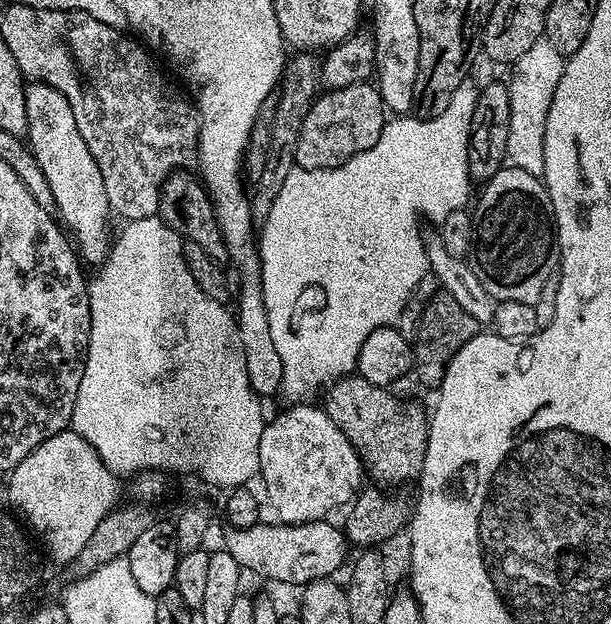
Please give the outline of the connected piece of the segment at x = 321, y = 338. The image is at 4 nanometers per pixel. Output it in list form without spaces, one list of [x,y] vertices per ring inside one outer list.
[[[471,79],[461,81],[455,89],[454,95],[447,103],[445,111],[439,115],[419,118],[415,115],[399,115],[386,120],[383,131],[380,132],[379,140],[374,147],[360,152],[347,163],[343,163],[334,169],[303,169],[295,167],[283,180],[271,205],[270,214],[267,215],[264,224],[259,229],[259,248],[261,250],[261,282],[263,283],[263,299],[267,311],[267,323],[271,323],[271,343],[275,343],[275,351],[279,351],[281,360],[281,387],[280,392],[286,393],[293,403],[305,403],[313,396],[320,394],[322,390],[333,384],[341,377],[350,376],[357,368],[359,351],[363,343],[367,343],[367,335],[384,325],[393,325],[400,322],[401,313],[406,303],[416,294],[418,283],[427,276],[429,260],[425,254],[425,237],[421,233],[419,219],[425,217],[433,223],[440,223],[451,212],[464,208],[468,202],[473,180],[469,175],[469,137],[471,116],[475,111],[475,103],[478,102],[480,88]]]

